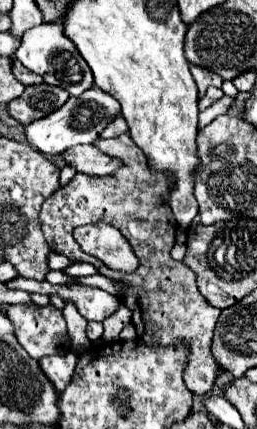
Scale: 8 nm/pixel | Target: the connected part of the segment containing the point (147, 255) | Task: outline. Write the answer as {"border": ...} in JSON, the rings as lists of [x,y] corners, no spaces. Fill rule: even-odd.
{"border":[[[121,134],[111,140],[97,138],[93,144],[107,156],[123,160],[123,166],[117,172],[101,178],[75,174],[65,188],[53,192],[53,196],[43,202],[39,216],[45,240],[53,252],[63,254],[75,262],[89,262],[97,268],[99,274],[125,286],[119,298],[133,312],[133,326],[137,330],[137,336],[145,340],[145,344],[171,344],[183,338],[191,346],[191,356],[185,370],[185,384],[195,396],[205,396],[213,390],[213,384],[221,370],[211,354],[213,328],[221,310],[209,306],[209,302],[201,296],[195,284],[193,270],[169,256],[175,244],[177,222],[173,218],[173,212],[165,206],[163,198],[169,196],[169,188],[173,182],[161,172],[151,172],[147,168],[145,154],[141,152],[141,148],[137,148],[129,134]],[[85,222],[107,222],[115,226],[131,244],[135,256],[139,258],[139,268],[131,274],[121,274],[105,268],[93,256],[87,256],[77,246],[71,234],[75,226],[83,226]]]}

